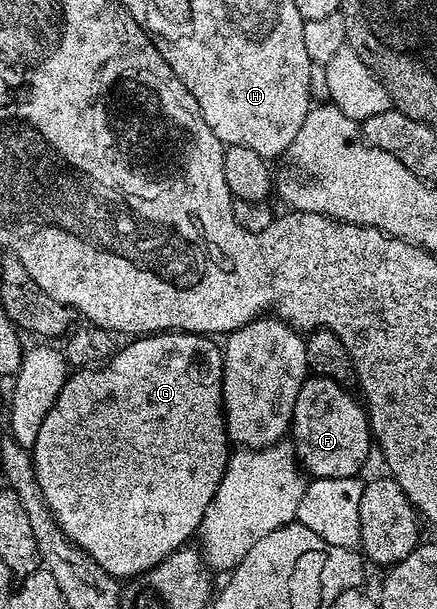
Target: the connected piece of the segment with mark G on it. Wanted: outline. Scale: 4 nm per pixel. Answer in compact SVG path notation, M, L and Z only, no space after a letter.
M167 330L164 332L155 332L149 336L139 336L131 339L130 344L123 343L119 347L118 351L101 366L95 367L83 367L81 370L74 370L67 375L64 386L60 390L58 397L54 399L54 405L51 406L46 413L44 413L41 424L37 425L36 431L38 432L34 436L34 448L32 447L32 455L34 457L34 473L36 474L36 482L40 490L42 491L43 498L46 499L46 504L50 508L54 518L59 526L61 526L64 534L68 539L73 542L78 548L82 548L86 551L94 561L96 561L100 567L107 572L108 575L115 578L133 578L135 576L141 576L143 572L147 572L156 566L164 558L171 556L177 548L183 547L187 543L186 540L197 533L200 522L204 518L204 510L208 510L208 502L212 502L212 498L216 494L216 490L220 486L220 478L224 478L224 470L226 464L230 461L230 453L232 451L231 441L226 435L226 418L222 411L222 354L223 349L218 348L213 344L211 337L206 334L199 334L197 332L180 332L177 330Z

